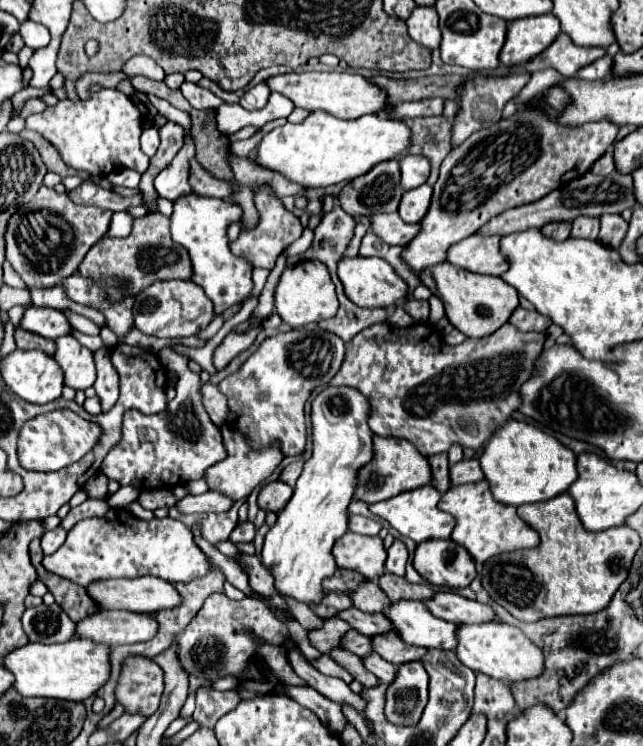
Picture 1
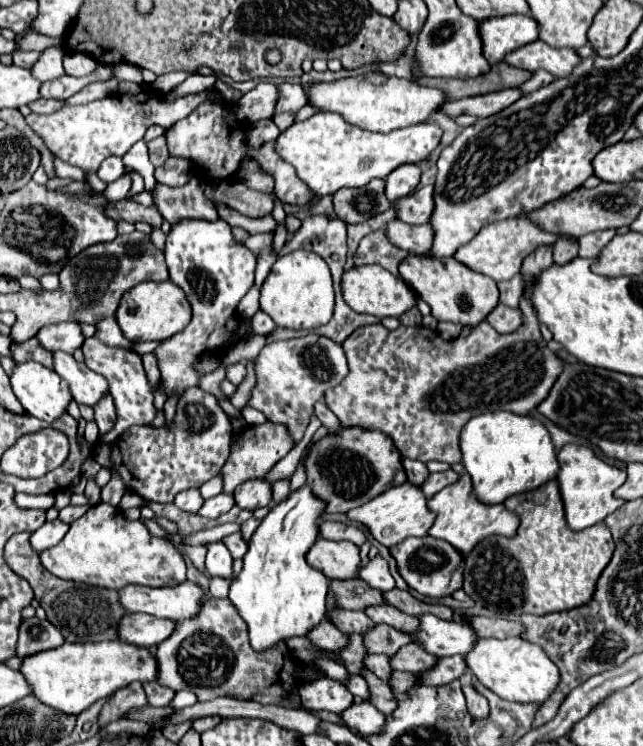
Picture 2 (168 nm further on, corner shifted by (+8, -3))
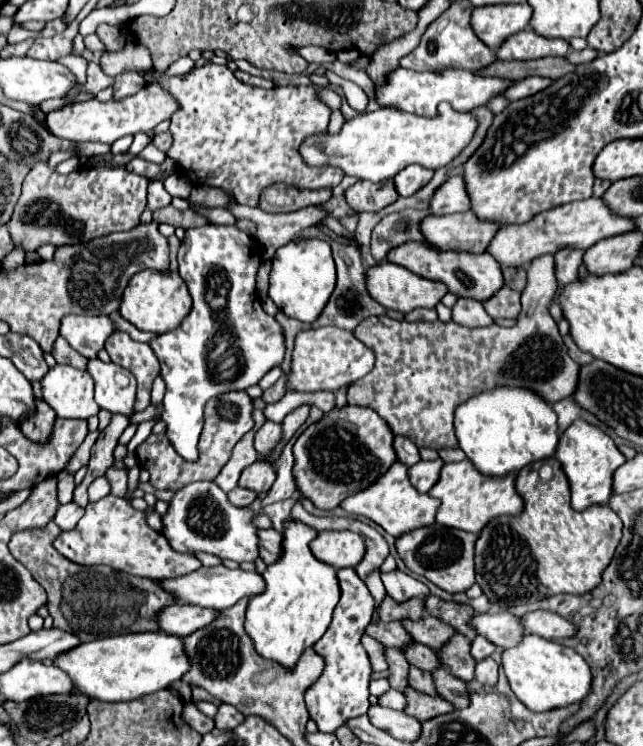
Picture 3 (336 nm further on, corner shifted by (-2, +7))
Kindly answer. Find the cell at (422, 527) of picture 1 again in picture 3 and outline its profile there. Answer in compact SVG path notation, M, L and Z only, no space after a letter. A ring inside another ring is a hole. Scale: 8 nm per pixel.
M396 460L388 468L388 472L384 476L380 476L370 488L366 488L362 492L356 492L356 494L348 496L346 500L342 500L340 508L344 508L348 514L370 518L372 522L376 522L378 526L382 526L388 534L392 534L396 538L402 532L410 532L410 530L434 524L438 500L430 498L428 494L416 492L416 488L410 484L406 464L402 464L402 462Z

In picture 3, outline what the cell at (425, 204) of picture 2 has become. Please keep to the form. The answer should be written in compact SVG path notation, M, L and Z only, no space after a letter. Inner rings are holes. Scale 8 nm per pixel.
M450 176L448 182L436 190L430 208L434 214L452 214L470 210L470 196L466 192L466 182L462 176Z

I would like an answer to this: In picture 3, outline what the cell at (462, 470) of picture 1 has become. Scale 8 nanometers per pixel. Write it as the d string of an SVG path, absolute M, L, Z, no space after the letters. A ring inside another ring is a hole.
M430 460L430 462L418 462L414 466L408 468L410 472L410 482L414 484L414 488L418 488L418 492L428 492L428 488L432 488L438 480L440 468L442 468L442 460Z

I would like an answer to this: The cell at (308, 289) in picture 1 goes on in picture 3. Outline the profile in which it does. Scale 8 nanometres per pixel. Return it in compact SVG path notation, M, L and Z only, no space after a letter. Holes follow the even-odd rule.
M296 238L276 250L270 270L270 298L286 316L296 318L300 322L314 322L326 306L334 284L336 266L332 260L330 244L326 240Z

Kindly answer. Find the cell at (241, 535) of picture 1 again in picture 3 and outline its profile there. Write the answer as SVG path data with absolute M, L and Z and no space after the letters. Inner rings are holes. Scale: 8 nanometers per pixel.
M260 530L260 558L266 564L272 564L282 556L282 532L278 530Z

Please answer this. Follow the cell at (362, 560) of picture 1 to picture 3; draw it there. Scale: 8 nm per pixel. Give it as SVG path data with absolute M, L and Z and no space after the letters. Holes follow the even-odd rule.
M326 530L310 544L312 554L334 568L354 568L364 556L364 540L354 532Z

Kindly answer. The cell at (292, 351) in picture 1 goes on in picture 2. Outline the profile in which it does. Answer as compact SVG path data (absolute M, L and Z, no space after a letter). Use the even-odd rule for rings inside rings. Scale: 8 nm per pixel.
M306 334L292 340L268 342L260 354L254 358L256 386L250 392L248 406L260 410L268 422L284 424L298 444L304 436L304 430L314 412L314 404L324 398L324 392L336 386L346 374L346 356L340 344L318 334Z

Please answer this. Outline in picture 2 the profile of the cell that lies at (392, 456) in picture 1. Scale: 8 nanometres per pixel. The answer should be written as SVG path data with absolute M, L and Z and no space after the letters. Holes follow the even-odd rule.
M344 428L338 436L324 436L314 444L306 460L306 474L312 492L328 502L326 512L348 512L358 508L380 496L384 490L404 484L408 478L392 438L378 430L360 428Z

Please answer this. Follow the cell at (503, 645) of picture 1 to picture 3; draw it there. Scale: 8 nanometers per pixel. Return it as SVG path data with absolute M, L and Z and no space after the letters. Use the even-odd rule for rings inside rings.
M528 634L514 648L504 650L502 668L512 692L532 712L548 712L570 704L580 704L592 690L592 672L586 660L568 646Z

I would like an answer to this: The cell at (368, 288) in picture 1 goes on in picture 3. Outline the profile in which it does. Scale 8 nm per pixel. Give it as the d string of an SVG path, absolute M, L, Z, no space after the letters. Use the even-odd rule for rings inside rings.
M382 262L374 268L368 268L366 280L368 280L368 292L374 300L378 300L382 306L386 306L390 310L400 310L404 314L412 312L414 308L434 308L442 300L442 296L448 292L446 284L426 280L426 278L416 276L410 270L406 270L398 264L390 264L390 262Z

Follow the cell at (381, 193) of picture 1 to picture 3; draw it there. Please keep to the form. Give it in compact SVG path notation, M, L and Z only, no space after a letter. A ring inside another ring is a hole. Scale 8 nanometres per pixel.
M392 180L356 182L346 190L346 200L354 212L378 212L398 200Z

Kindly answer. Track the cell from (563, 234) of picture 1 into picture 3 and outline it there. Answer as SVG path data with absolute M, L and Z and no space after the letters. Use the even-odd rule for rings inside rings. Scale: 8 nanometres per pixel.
M546 254L530 262L528 266L528 284L522 292L522 312L516 326L502 328L498 324L486 328L468 328L456 322L398 322L388 316L372 316L362 320L354 330L354 336L364 342L376 354L376 366L370 374L356 380L348 386L348 404L366 406L378 412L386 420L390 430L398 436L410 438L418 448L428 446L440 450L444 446L458 446L454 434L454 410L458 404L474 396L476 392L494 388L494 386L524 386L538 392L546 402L554 404L558 400L570 398L576 392L580 364L568 356L568 348L558 334L556 322L548 312L548 304L554 300L556 292L556 274L554 274L554 256Z

